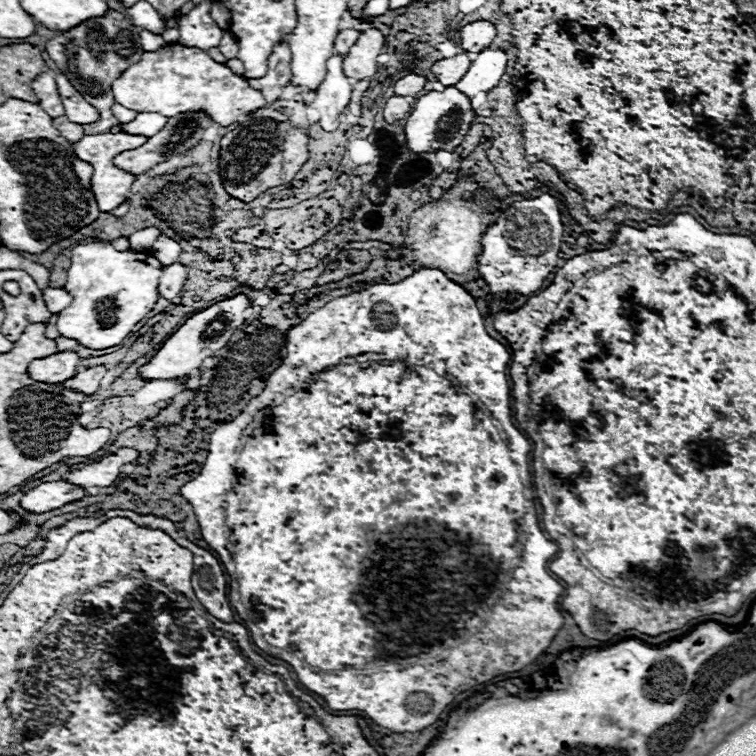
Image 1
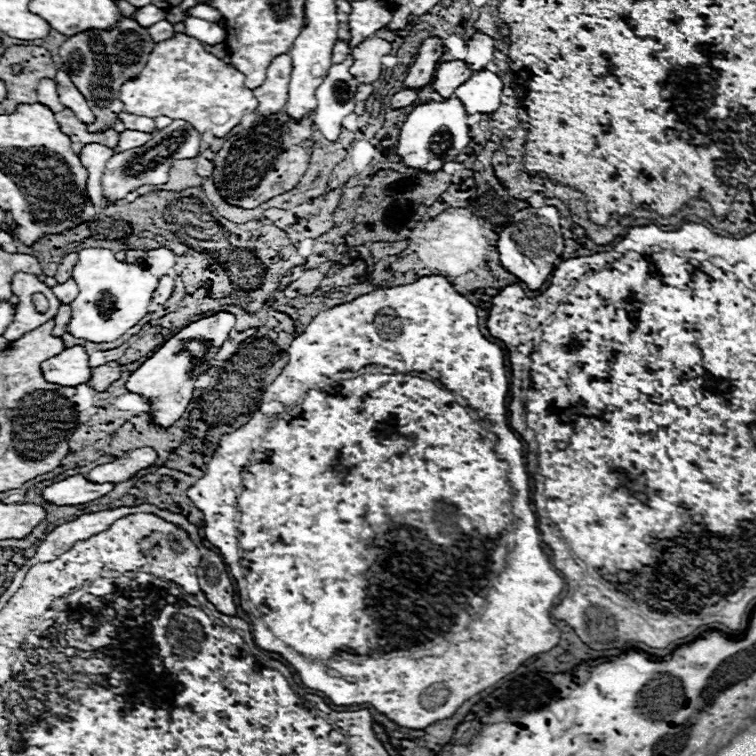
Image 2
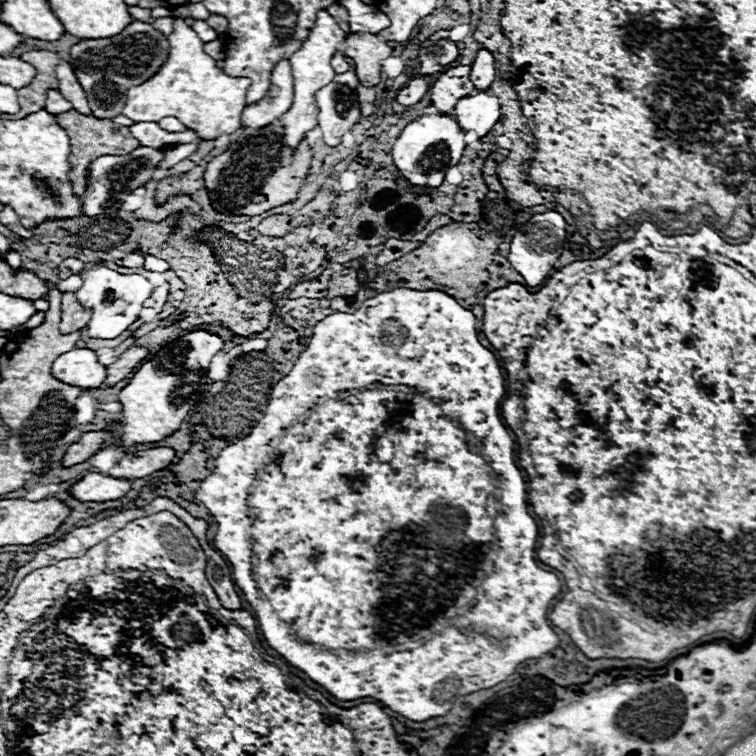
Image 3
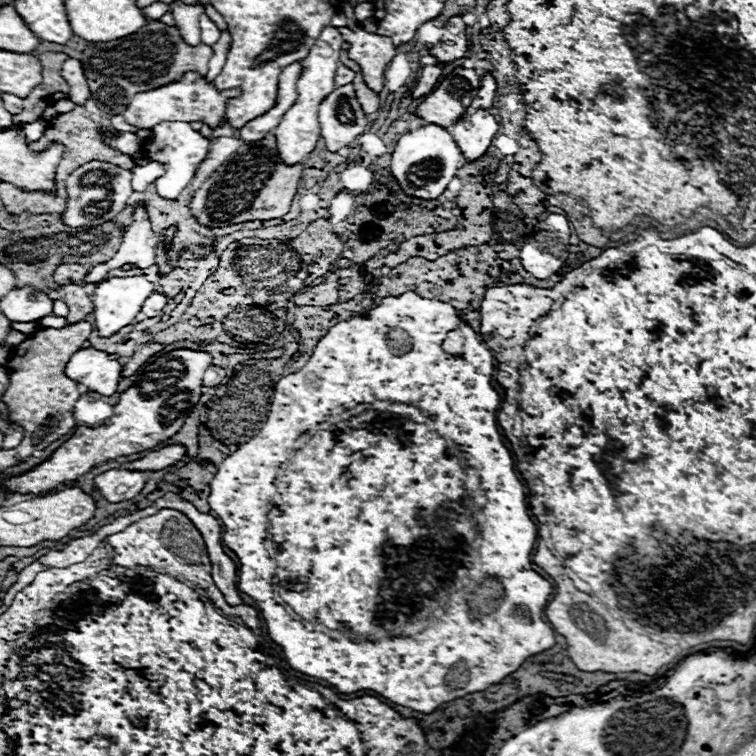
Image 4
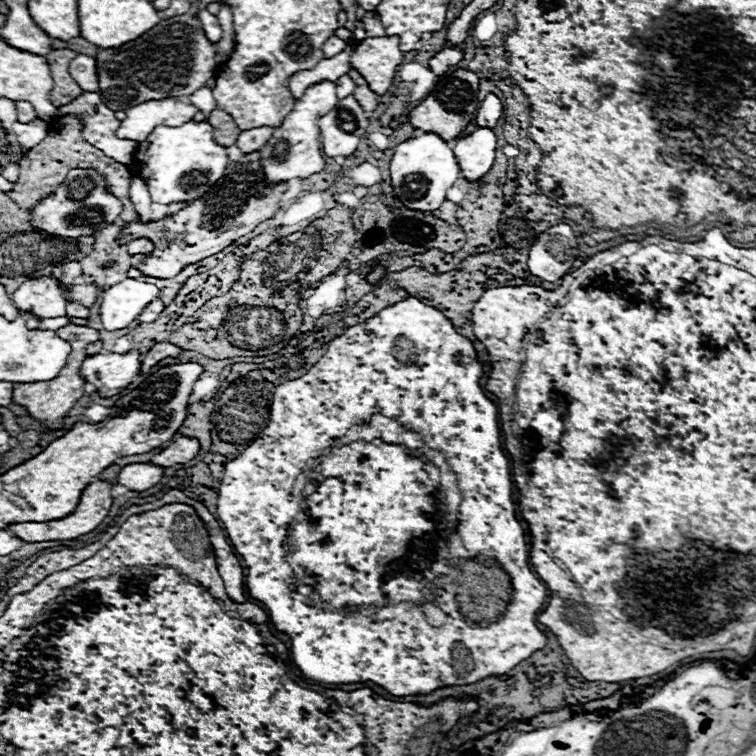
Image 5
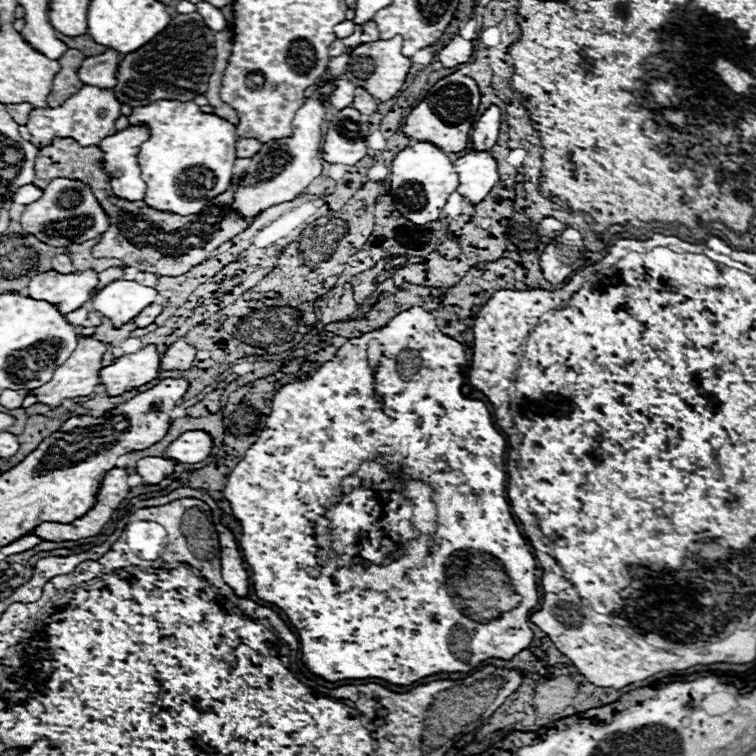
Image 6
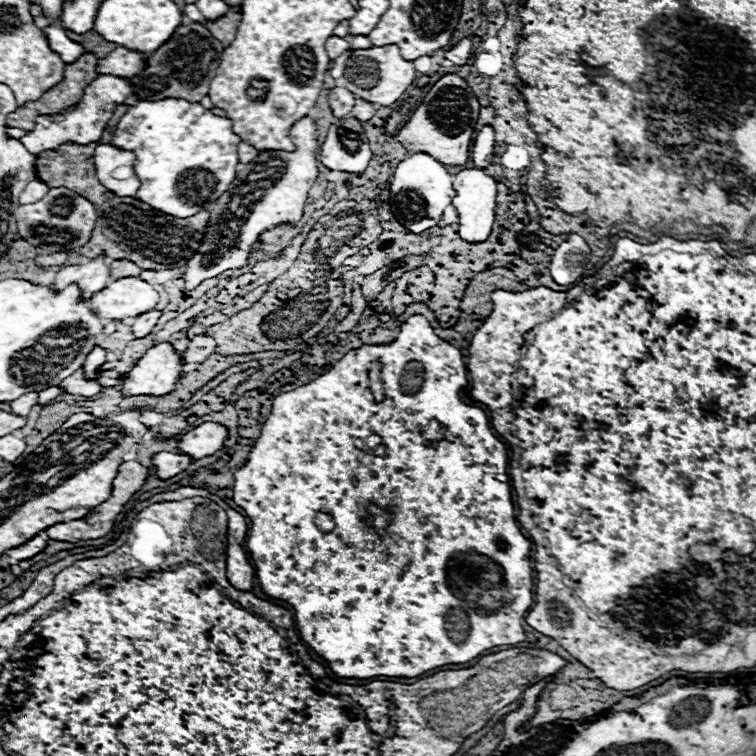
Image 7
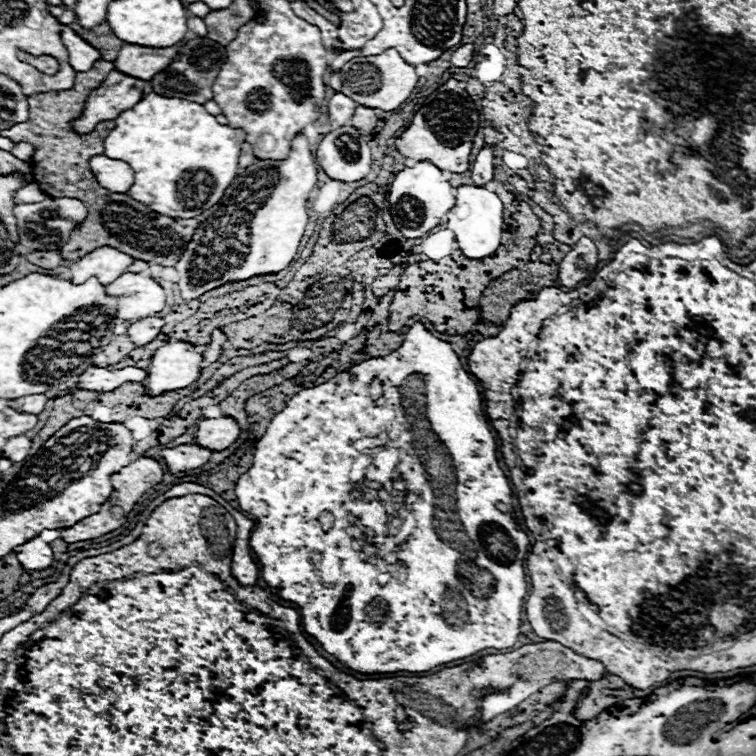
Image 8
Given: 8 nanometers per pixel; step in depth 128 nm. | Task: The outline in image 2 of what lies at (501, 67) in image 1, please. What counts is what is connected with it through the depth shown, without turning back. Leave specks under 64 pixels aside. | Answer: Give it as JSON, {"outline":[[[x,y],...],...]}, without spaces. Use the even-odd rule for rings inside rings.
{"outline":[[[484,70],[482,74],[474,74],[470,82],[458,86],[454,96],[466,108],[466,114],[492,114],[500,106],[502,82],[494,72]]]}

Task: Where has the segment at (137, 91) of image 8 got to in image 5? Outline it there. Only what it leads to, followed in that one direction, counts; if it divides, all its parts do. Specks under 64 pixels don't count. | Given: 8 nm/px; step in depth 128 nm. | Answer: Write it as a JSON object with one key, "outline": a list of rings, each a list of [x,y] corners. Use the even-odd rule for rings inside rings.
{"outline":[[[82,92],[72,102],[58,108],[56,118],[76,116],[82,120],[82,138],[102,150],[106,156],[114,158],[122,164],[132,164],[134,154],[138,150],[136,142],[116,138],[116,130],[120,120],[116,118],[114,110],[110,110],[98,92]],[[18,102],[18,104],[16,104],[16,110],[18,110],[18,122],[30,124],[30,122],[34,122],[34,120],[42,120],[42,118],[34,112],[34,108],[32,108],[30,102]]]}

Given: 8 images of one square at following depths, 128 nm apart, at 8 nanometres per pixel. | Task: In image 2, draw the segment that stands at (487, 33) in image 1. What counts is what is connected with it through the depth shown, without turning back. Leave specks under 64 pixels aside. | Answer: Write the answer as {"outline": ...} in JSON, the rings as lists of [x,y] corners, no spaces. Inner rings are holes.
{"outline":[[[476,32],[474,38],[468,40],[468,54],[466,54],[466,64],[470,66],[472,72],[484,70],[492,60],[494,60],[494,42],[486,34]]]}

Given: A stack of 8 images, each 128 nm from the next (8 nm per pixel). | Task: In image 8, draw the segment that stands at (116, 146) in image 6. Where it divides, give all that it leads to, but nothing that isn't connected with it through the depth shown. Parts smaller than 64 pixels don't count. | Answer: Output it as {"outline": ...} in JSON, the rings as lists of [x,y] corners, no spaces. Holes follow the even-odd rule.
{"outline":[[[104,154],[90,158],[90,170],[96,176],[98,184],[110,192],[126,192],[134,182],[134,174],[126,162],[106,158]]]}

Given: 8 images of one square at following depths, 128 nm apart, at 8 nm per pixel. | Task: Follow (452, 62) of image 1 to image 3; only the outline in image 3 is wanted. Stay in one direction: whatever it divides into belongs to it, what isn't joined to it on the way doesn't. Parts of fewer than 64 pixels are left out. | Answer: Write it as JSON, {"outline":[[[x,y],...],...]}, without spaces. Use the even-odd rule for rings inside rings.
{"outline":[[[470,66],[448,68],[430,88],[430,102],[440,114],[452,114],[456,102],[472,94],[474,86],[470,80],[470,70]]]}

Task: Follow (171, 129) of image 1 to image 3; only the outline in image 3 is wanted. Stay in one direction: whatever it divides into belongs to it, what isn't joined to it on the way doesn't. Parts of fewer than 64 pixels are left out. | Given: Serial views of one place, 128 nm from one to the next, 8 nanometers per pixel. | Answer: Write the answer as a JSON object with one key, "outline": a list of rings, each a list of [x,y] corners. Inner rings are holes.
{"outline":[[[140,146],[128,156],[100,156],[94,162],[90,162],[88,168],[88,182],[86,182],[86,194],[82,200],[82,214],[92,218],[92,216],[102,216],[102,214],[114,214],[124,198],[144,182],[152,178],[154,166],[162,160],[164,150]]]}

